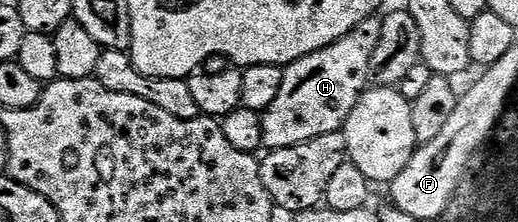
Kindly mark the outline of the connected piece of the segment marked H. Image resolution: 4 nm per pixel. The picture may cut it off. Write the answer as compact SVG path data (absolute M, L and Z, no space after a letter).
M383 17L365 19L349 35L337 39L321 51L313 51L286 66L281 79L281 92L273 99L273 107L263 114L263 144L268 150L293 147L321 135L340 132L349 119L349 111L367 92L371 79L371 60L377 43L381 43Z

